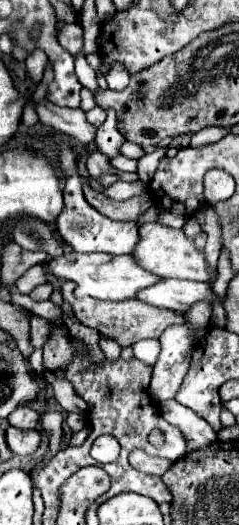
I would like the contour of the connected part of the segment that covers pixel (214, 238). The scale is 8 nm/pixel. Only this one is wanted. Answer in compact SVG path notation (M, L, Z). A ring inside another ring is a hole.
M201 208L195 218L199 220L203 232L207 234L207 246L205 246L205 258L209 258L209 266L217 270L217 260L221 252L221 228L219 228L219 218L211 208Z

